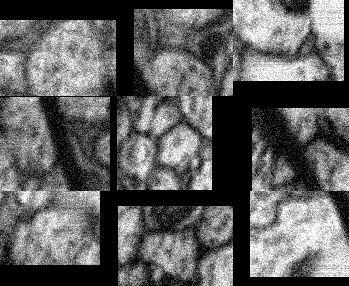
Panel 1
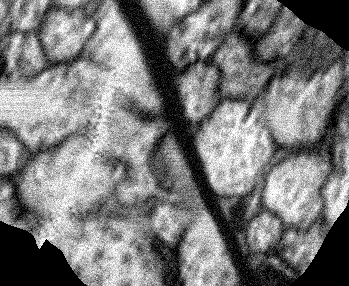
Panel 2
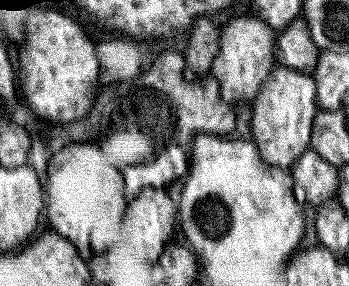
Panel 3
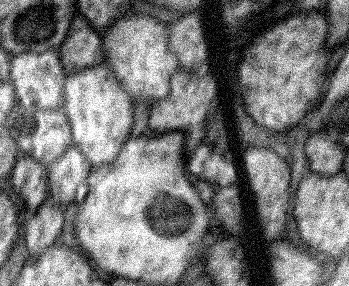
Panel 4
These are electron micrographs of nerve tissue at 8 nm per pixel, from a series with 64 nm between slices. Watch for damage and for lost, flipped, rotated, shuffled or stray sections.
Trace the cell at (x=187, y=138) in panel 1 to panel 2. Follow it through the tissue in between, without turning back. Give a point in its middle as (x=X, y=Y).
(x=64, y=33)

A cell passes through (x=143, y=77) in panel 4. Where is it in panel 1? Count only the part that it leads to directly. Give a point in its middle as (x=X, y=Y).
(x=32, y=114)

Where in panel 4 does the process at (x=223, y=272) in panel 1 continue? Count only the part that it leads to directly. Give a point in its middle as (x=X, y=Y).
(x=99, y=114)

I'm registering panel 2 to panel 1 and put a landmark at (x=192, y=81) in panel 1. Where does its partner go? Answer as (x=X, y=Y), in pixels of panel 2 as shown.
(x=240, y=172)

